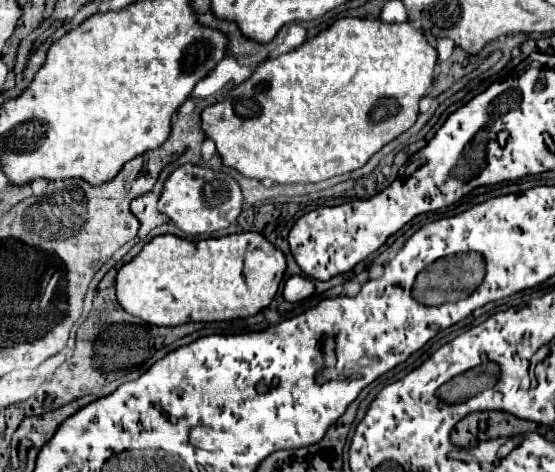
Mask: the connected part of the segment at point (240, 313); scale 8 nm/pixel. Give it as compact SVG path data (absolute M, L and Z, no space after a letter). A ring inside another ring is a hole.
M235 233L217 239L187 241L177 235L157 235L151 239L141 253L123 265L115 279L117 299L127 313L151 323L175 327L187 321L191 323L211 323L211 321L231 321L237 317L251 317L265 309L283 281L287 269L285 255L267 241L261 233Z

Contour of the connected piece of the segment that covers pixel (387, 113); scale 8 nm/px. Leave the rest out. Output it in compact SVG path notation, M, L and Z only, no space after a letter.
M359 17L337 19L329 29L325 29L319 35L315 35L313 39L305 41L301 47L297 47L297 49L293 49L285 55L279 55L275 59L267 59L265 63L257 65L255 71L251 73L251 77L245 83L233 87L225 95L223 101L205 107L205 111L201 113L201 127L203 127L205 135L215 141L217 153L221 155L223 165L237 169L245 177L259 179L259 181L269 179L273 183L319 183L319 181L325 181L329 177L351 173L351 171L363 167L381 147L385 147L387 143L397 139L401 133L405 133L417 121L419 101L421 101L421 97L425 97L425 93L433 85L435 65L437 65L435 47L409 21L405 21L405 23L385 23L381 19L369 21L369 19L359 19Z

